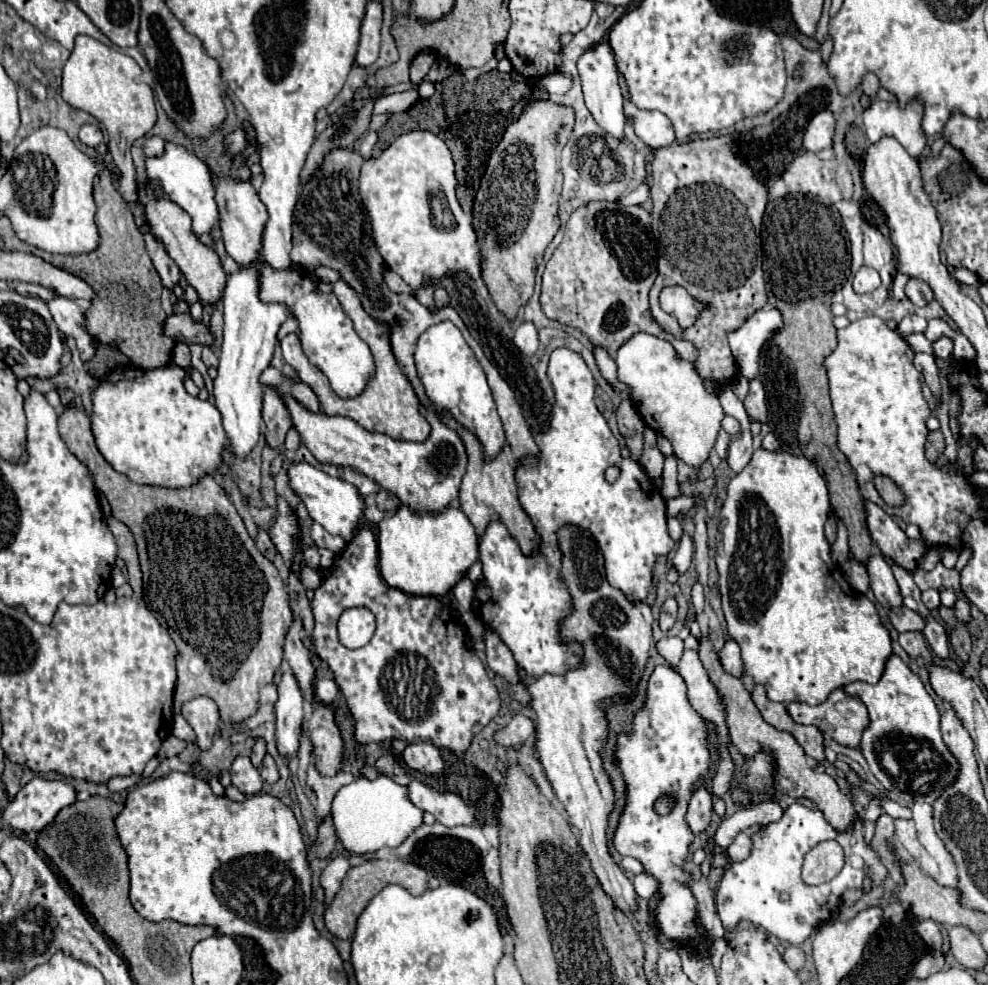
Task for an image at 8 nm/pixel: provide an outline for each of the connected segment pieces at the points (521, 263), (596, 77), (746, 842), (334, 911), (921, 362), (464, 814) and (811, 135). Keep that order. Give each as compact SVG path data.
M552 100L528 102L522 116L508 124L482 176L474 200L474 228L482 244L482 278L496 308L506 318L514 318L530 300L538 262L560 228L560 152L572 128L574 110L570 106Z
M598 42L598 44L590 46L578 60L578 72L580 72L582 92L584 92L584 100L586 100L590 114L594 116L598 126L602 126L610 136L622 140L626 116L622 110L622 92L618 86L616 62L614 62L614 54L612 54L612 48L608 46L608 42Z
M740 832L734 838L734 842L728 846L726 852L728 852L728 856L730 856L732 862L740 862L740 860L744 860L750 854L750 848L752 848L751 837L744 834L744 832Z
M366 860L360 866L354 866L348 870L340 892L336 894L334 902L326 908L324 920L326 920L326 928L338 936L338 938L352 938L354 930L356 930L356 920L362 914L362 910L366 908L366 904L384 888L390 884L398 884L402 888L406 888L410 894L420 896L426 890L426 870L404 862L404 860Z
M920 352L920 354L914 356L914 366L922 372L928 388L932 390L932 394L934 394L934 398L936 398L936 404L940 404L942 388L940 388L940 372L938 372L938 366L936 366L934 356Z
M412 780L408 784L408 796L410 800L426 810L432 812L436 816L436 820L444 826L458 826L458 824L466 824L466 826L476 826L476 816L472 812L472 808L456 794L440 794L438 790L432 790L430 786Z
M824 110L824 112L818 112L808 128L806 128L806 134L804 134L804 148L808 152L820 152L824 148L830 148L832 146L832 136L834 136L834 114Z

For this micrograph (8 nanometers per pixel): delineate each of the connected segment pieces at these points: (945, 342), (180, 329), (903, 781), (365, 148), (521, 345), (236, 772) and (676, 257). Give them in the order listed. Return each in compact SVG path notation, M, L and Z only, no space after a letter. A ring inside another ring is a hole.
M940 338L940 340L938 340L938 342L934 342L932 346L934 346L936 356L940 356L940 358L948 358L948 356L952 354L952 344L950 344L950 338Z
M174 314L166 320L164 332L186 344L200 344L200 346L212 346L214 336L210 334L210 328L202 320L194 320L190 314Z
M892 654L878 684L848 684L844 686L844 690L848 694L858 696L868 708L870 726L868 730L864 730L862 736L862 754L872 774L892 796L902 798L904 802L920 800L926 804L934 804L934 800L944 792L944 788L954 784L958 776L958 760L946 748L940 736L940 712L936 708L934 698L926 692L922 680L900 660L900 656ZM912 742L918 742L920 746L916 744L916 750L908 752ZM894 748L902 748L898 760L898 776L892 776L882 764L884 752L892 752Z
M368 132L368 134L364 136L364 140L362 140L362 144L360 144L360 150L358 150L364 160L368 160L368 158L372 156L372 148L374 148L376 140L378 140L378 134L376 134L376 132Z
M522 322L514 332L514 344L524 356L532 356L538 350L538 330L532 322Z
M238 756L234 762L232 762L232 768L230 768L230 776L232 776L232 784L246 796L252 796L252 794L258 794L262 790L262 778L260 778L260 772L252 766L250 758L246 756Z
M736 134L710 138L710 140L692 140L686 144L672 144L666 148L654 150L650 160L652 168L652 234L658 242L658 278L650 290L650 310L658 326L680 340L690 340L698 348L698 360L694 362L696 372L702 380L714 380L718 388L734 384L738 368L728 346L728 334L738 330L748 316L766 306L766 282L762 272L762 216L768 202L766 180L736 156L734 150ZM666 286L684 286L694 298L708 300L708 308L700 314L692 328L674 328L674 318L662 312L658 304L658 294Z

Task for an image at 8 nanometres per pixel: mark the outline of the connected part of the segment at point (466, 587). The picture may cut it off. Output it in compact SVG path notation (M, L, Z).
M462 578L456 586L454 586L454 596L456 596L456 602L464 608L464 610L472 610L472 600L474 600L474 590L476 590L476 584L470 582L468 578Z

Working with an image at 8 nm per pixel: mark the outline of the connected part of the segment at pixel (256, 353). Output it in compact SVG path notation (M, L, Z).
M240 268L232 274L224 288L224 342L220 348L218 376L214 378L216 408L222 414L222 424L238 458L248 456L256 446L262 428L262 392L264 386L258 382L264 368L270 366L276 334L288 316L282 304L264 304L258 298L258 272L256 268Z

